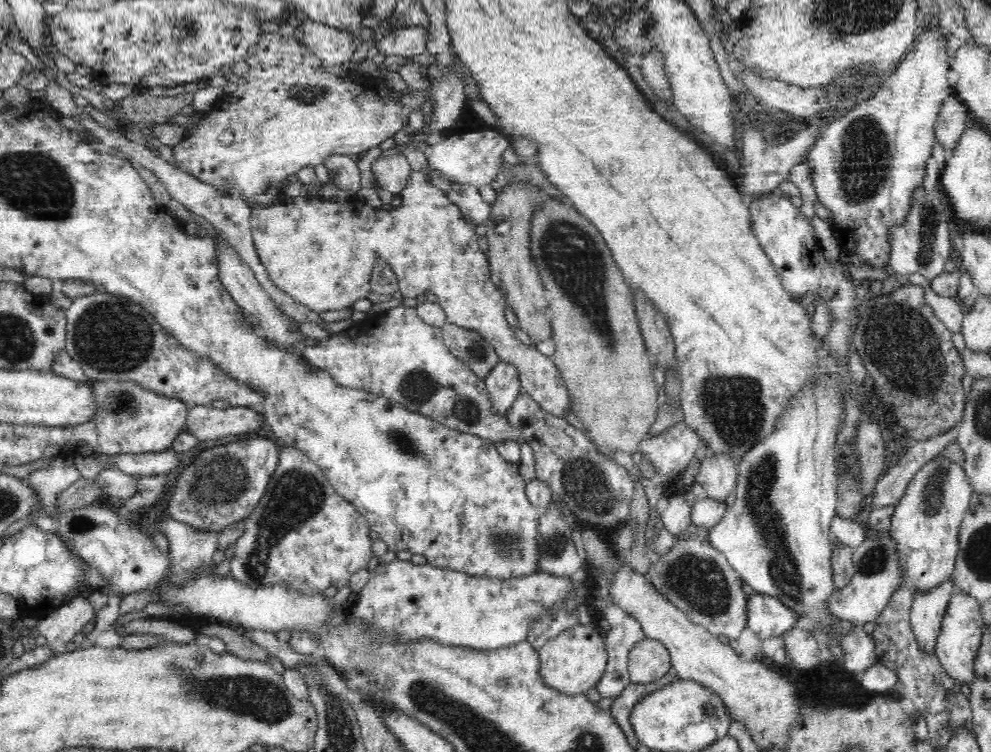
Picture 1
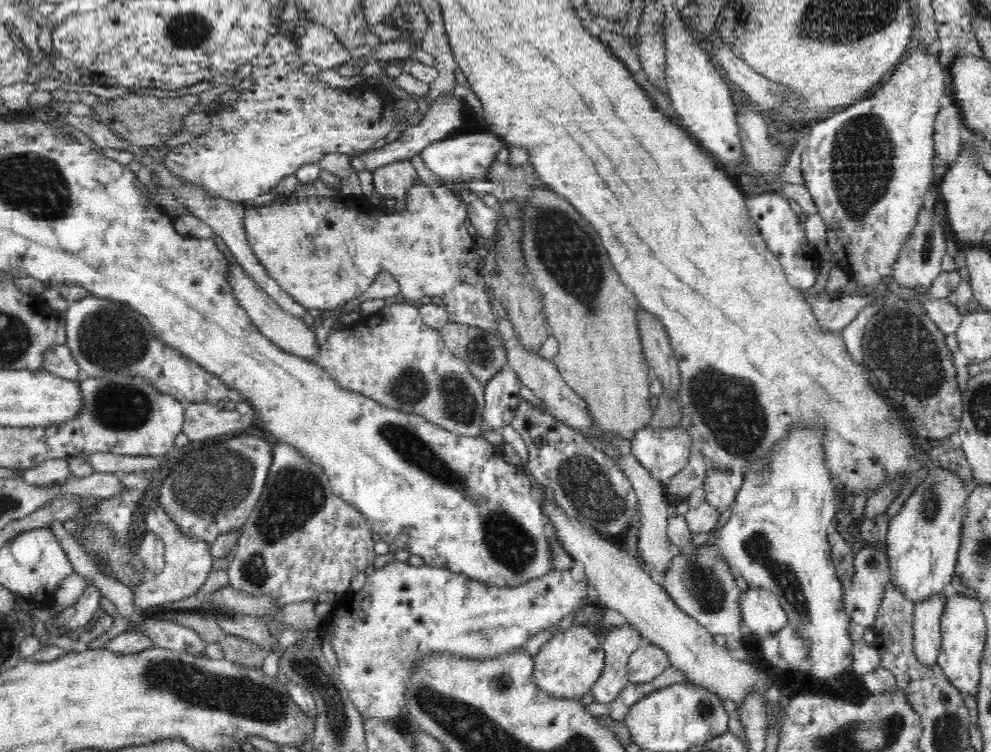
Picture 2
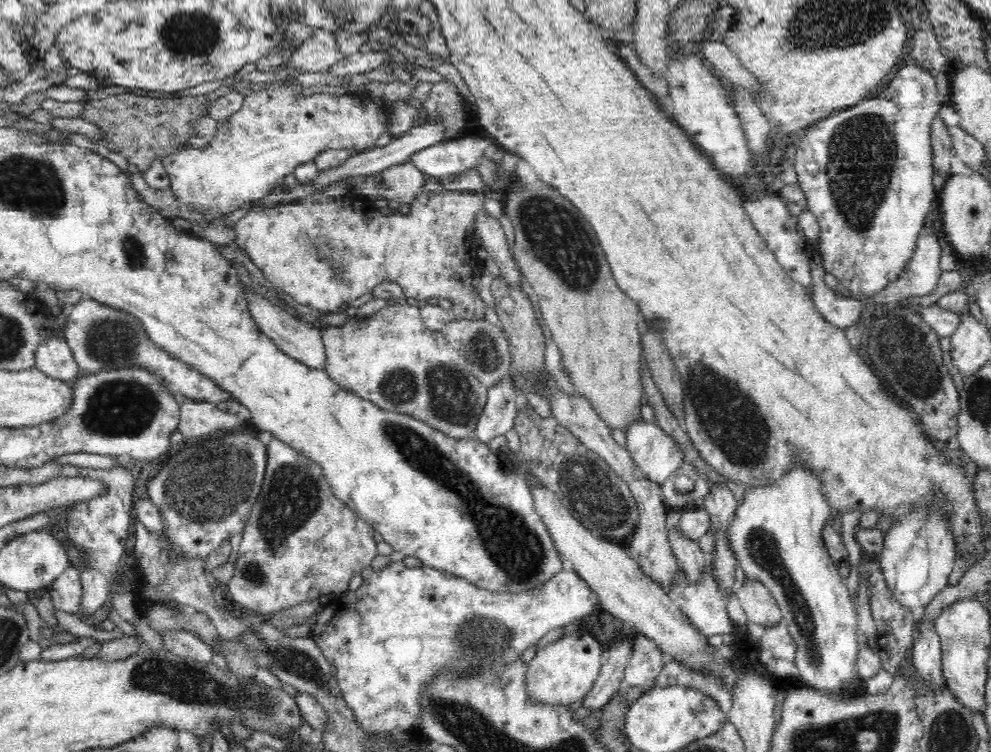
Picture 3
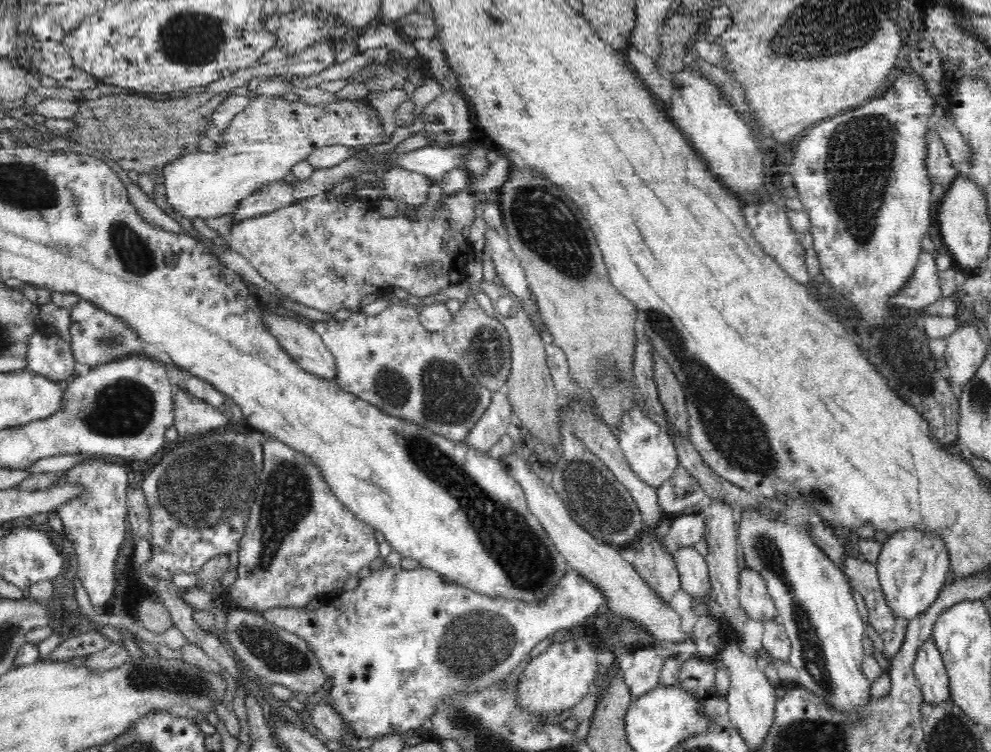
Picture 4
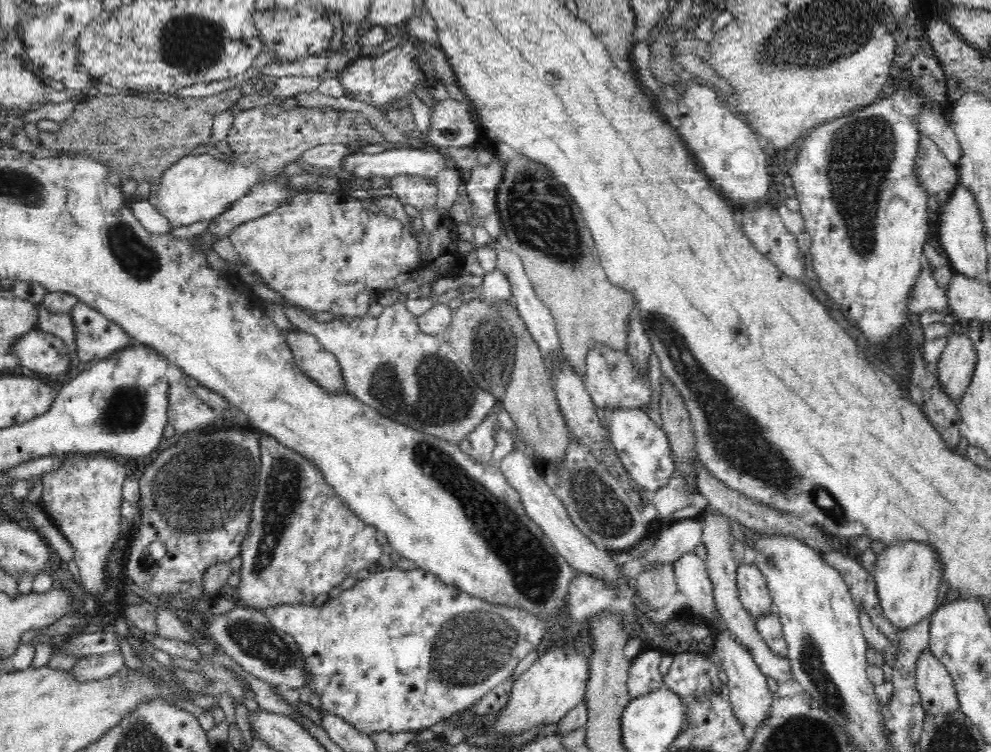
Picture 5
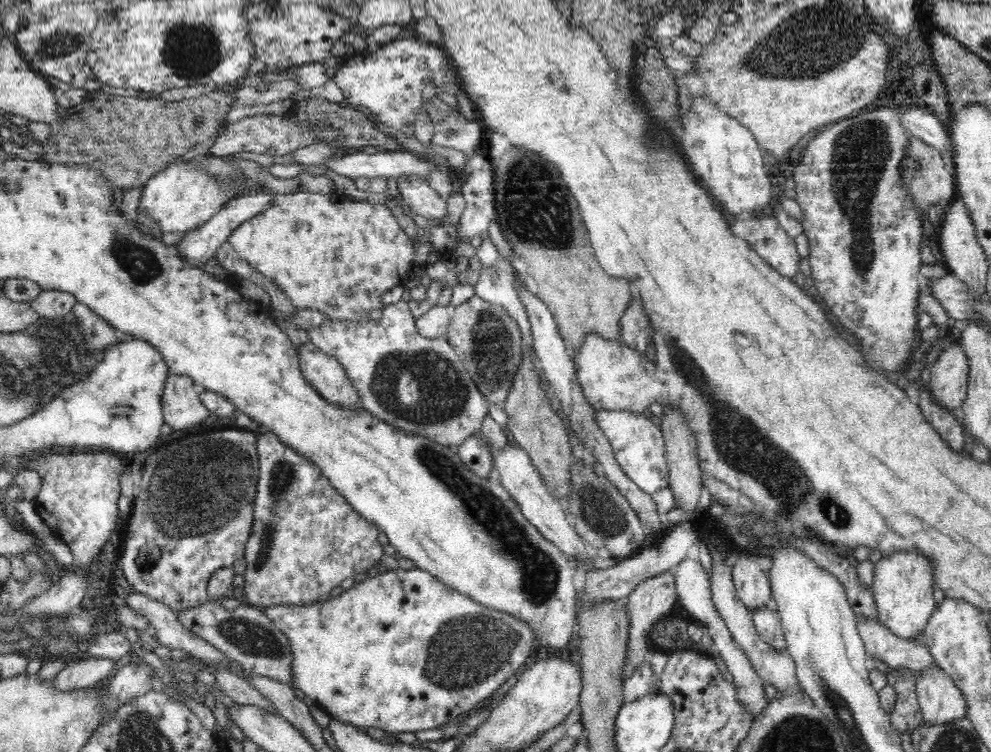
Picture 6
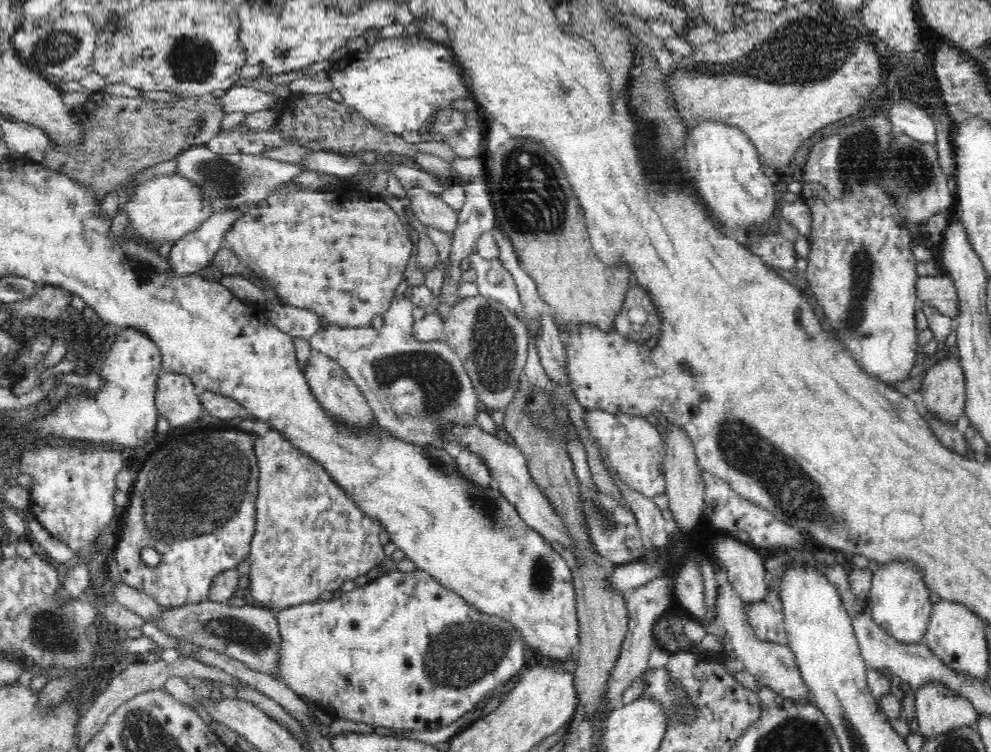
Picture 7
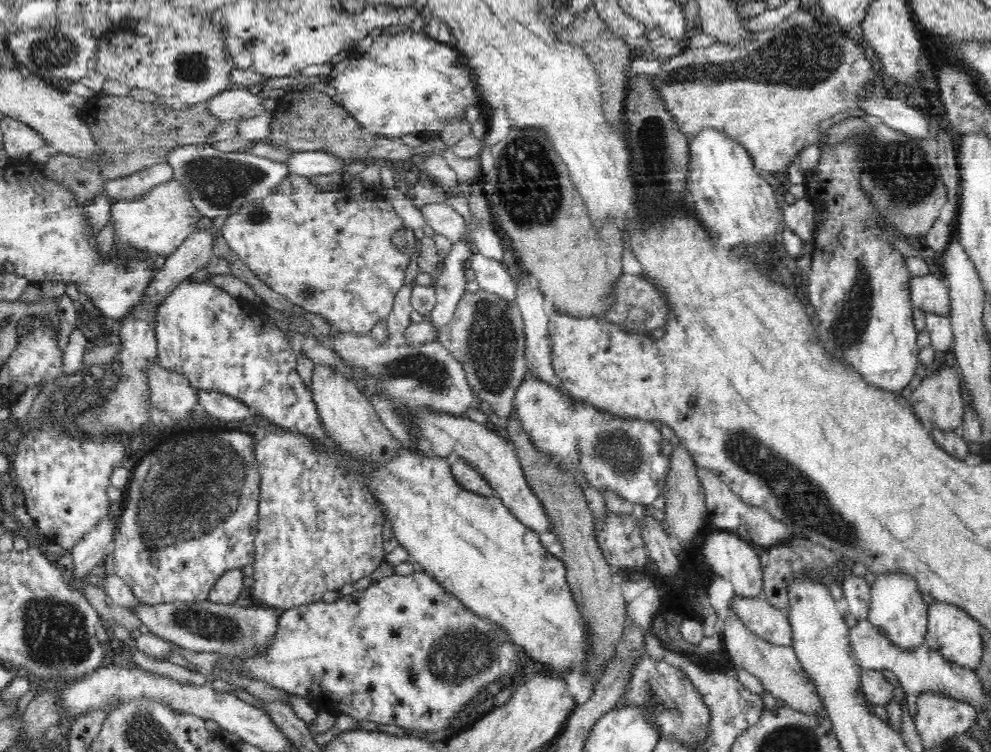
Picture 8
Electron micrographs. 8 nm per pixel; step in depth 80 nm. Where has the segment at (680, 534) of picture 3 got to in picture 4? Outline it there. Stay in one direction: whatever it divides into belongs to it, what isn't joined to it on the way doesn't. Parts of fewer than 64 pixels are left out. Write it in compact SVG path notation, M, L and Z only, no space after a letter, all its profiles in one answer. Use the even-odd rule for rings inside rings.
M680 546L673 552L681 588L694 595L706 595L711 590L709 569L705 556L702 556L694 546Z

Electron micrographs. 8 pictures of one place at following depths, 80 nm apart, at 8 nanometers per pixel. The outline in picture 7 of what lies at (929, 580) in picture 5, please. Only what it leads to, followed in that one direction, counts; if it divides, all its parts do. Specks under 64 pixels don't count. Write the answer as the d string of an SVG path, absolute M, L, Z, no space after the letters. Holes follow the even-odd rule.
M896 560L880 565L873 575L868 596L870 614L882 630L905 644L923 642L924 633L929 625L934 603L930 600L930 588L926 585L925 570L917 564L907 564Z

